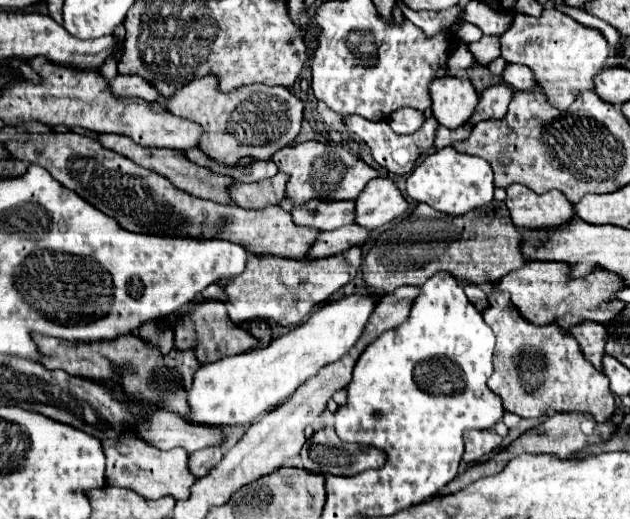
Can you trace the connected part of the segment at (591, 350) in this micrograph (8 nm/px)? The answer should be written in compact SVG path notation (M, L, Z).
M583 321L569 329L569 335L573 335L581 347L581 353L591 361L595 369L601 371L601 359L603 359L603 341L607 341L607 331L603 325L593 321Z

